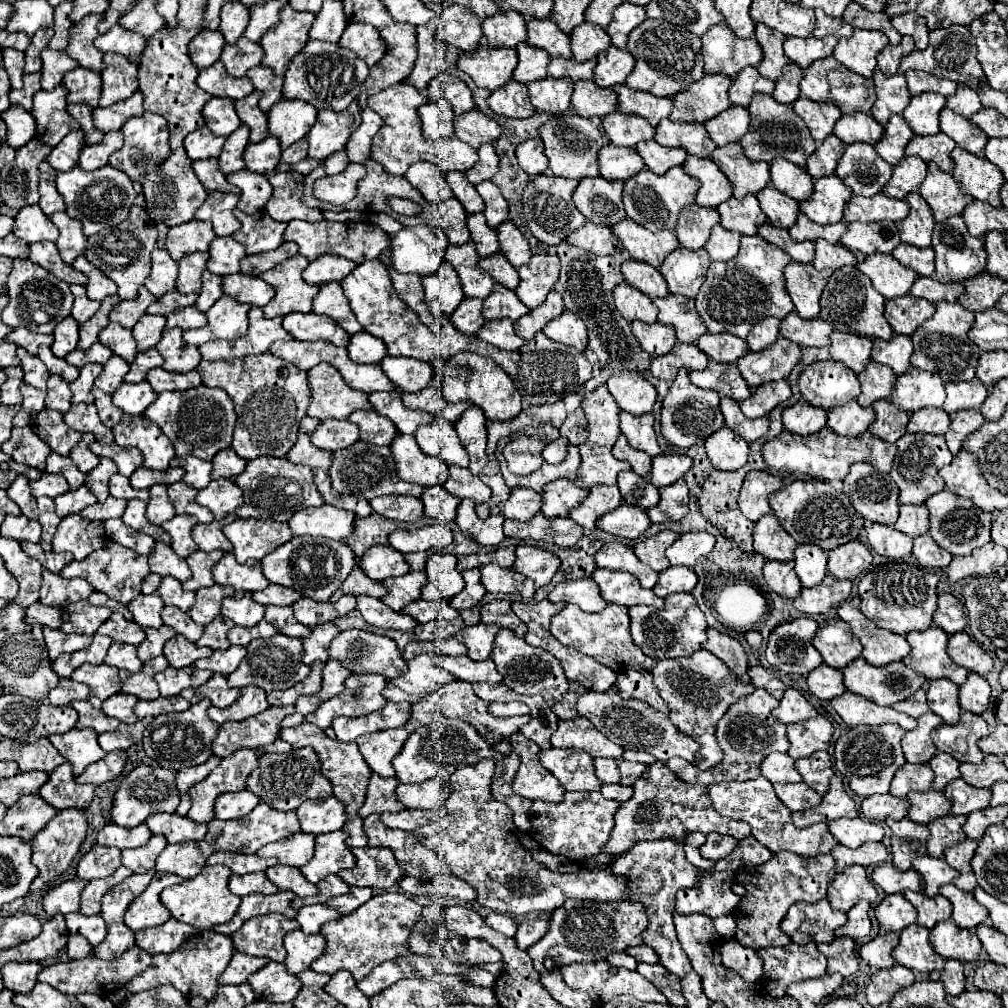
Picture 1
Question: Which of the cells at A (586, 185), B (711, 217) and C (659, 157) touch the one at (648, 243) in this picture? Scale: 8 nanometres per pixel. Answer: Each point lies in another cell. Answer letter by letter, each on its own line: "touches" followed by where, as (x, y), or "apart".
A: touches (618, 221)
B: touches (677, 238)
C: apart

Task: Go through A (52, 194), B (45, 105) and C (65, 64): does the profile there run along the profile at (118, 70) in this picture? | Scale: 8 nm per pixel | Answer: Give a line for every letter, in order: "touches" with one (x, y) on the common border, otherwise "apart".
A: apart
B: apart
C: apart

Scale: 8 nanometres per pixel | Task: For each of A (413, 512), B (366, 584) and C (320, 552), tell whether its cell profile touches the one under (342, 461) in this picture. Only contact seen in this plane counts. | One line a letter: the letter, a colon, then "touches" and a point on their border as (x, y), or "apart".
A: touches (395, 494)
B: apart
C: apart

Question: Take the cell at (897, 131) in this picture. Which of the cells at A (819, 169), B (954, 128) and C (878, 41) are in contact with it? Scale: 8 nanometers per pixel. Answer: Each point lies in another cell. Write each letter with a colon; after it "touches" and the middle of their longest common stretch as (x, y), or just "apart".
A: apart
B: apart
C: apart

